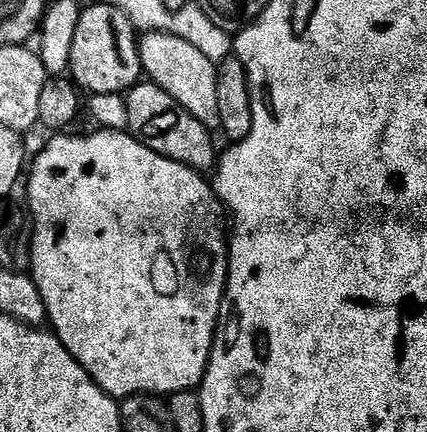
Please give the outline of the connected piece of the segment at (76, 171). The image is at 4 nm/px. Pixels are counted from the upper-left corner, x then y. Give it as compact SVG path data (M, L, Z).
M94 130L94 133L92 133L92 134L91 134L91 136L66 136L66 135L70 135L70 134L54 134L54 135L51 135L51 136L54 136L54 137L52 137L52 138L51 138L51 140L50 140L50 141L48 141L48 142L47 142L47 144L46 144L46 149L44 149L44 150L43 150L43 152L42 152L42 153L40 153L40 154L39 154L39 156L38 156L38 157L36 157L36 158L35 158L35 160L34 160L34 157L33 157L33 160L32 160L32 163L31 163L31 164L30 164L30 165L29 165L29 168L28 168L28 179L27 179L27 180L26 180L26 181L25 181L25 184L26 184L26 183L27 183L27 184L26 184L26 196L27 196L27 198L28 198L28 199L30 199L30 212L31 212L31 214L32 214L32 215L34 215L34 237L32 237L32 238L31 238L31 237L29 237L29 240L28 240L28 247L29 247L29 250L30 250L30 258L31 258L31 261L32 261L32 275L33 275L33 277L34 277L34 281L35 281L35 282L36 282L36 286L37 286L37 287L38 287L38 289L39 289L39 290L40 290L40 298L44 298L44 306L45 306L45 307L46 307L46 319L47 319L47 321L48 321L48 324L49 324L49 327L50 327L50 328L51 328L51 329L52 329L52 331L53 331L53 333L54 333L54 335L55 335L55 336L57 336L57 338L58 338L58 341L59 341L59 342L60 342L60 343L61 343L61 344L63 344L63 345L64 345L64 346L65 346L65 348L66 348L66 349L67 349L67 350L68 350L68 354L72 354L72 358L76 358L76 362L80 362L80 366L84 366L84 370L85 370L85 371L86 371L86 373L87 373L87 374L88 374L88 375L90 375L90 376L91 376L91 377L92 377L92 378L93 378L93 380L95 380L95 381L96 381L96 383L98 383L98 385L99 385L99 386L101 386L101 387L102 387L102 389L104 389L104 391L105 391L105 392L107 392L107 393L108 393L108 395L110 395L110 396L112 396L112 397L115 397L115 398L125 398L125 397L128 397L128 396L141 396L141 395L143 395L143 394L145 394L145 395L147 395L147 396L161 396L161 397L163 397L163 398L168 398L168 397L169 397L169 396L170 396L170 395L172 395L172 394L173 394L173 392L189 392L189 391L191 391L191 390L194 390L194 389L197 389L197 388L198 388L198 387L199 387L199 385L201 385L201 382L202 382L202 380L203 380L203 379L204 379L204 377L206 377L206 367L207 367L207 366L208 366L208 362L209 362L209 361L210 361L210 355L211 355L211 354L212 354L212 346L213 346L213 345L214 345L214 334L215 334L215 332L217 332L217 331L218 331L218 315L219 315L219 314L220 314L220 310L221 310L221 309L222 309L222 298L223 298L223 296L225 296L225 295L226 295L226 274L227 274L227 272L229 272L229 270L230 270L230 262L229 262L229 259L228 259L228 232L227 232L227 229L226 229L226 228L225 228L225 227L224 227L224 228L223 228L223 229L222 229L222 212L223 212L223 216L224 216L224 205L223 205L223 203L222 203L222 201L221 201L221 200L219 200L219 198L218 198L218 194L217 194L217 192L215 192L215 191L214 191L214 189L213 189L213 187L212 187L212 184L211 184L211 181L210 181L210 180L209 180L209 179L207 179L207 177L206 177L206 176L205 176L205 175L203 175L203 173L201 173L201 172L194 172L194 171L192 171L192 170L191 170L191 169L190 169L190 168L189 168L189 167L188 167L188 166L184 166L184 165L183 165L183 164L181 164L181 163L180 163L180 162L172 162L172 161L171 161L171 160L169 160L169 159L168 159L168 158L164 158L164 157L163 157L163 156L161 156L161 155L160 155L160 154L156 154L156 153L155 153L155 152L154 152L154 151L152 151L152 149L150 149L150 148L149 148L149 147L148 147L148 146L144 146L144 145L143 145L143 144L141 144L141 143L140 143L140 141L138 141L138 139L136 139L136 138L135 138L135 136L132 136L132 135L130 135L130 133L129 133L129 131L126 131L126 130L123 130L123 131L121 131L121 132L111 132L111 131L109 131L109 130Z

